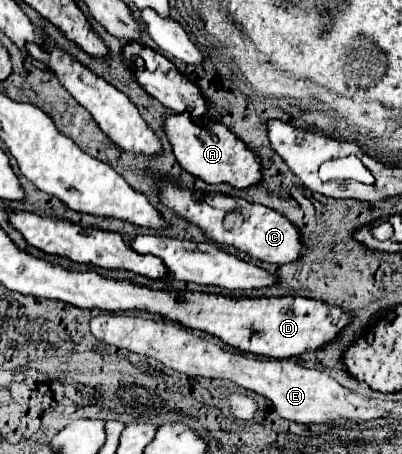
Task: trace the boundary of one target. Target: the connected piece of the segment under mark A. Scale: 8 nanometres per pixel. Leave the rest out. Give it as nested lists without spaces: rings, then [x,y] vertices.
[[[170,113],[164,117],[162,129],[174,149],[176,161],[206,183],[230,183],[232,187],[244,189],[260,181],[262,165],[258,157],[254,157],[250,149],[246,149],[246,145],[224,125],[208,117],[202,117],[202,121],[194,121],[190,113]]]

